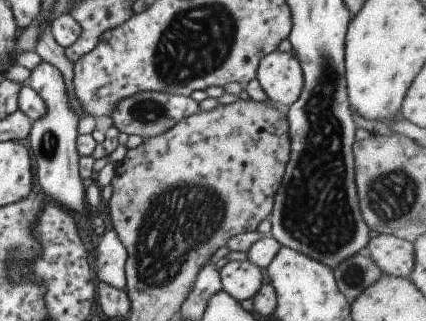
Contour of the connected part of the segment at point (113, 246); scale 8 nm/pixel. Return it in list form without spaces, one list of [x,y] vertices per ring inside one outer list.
[[[115,230],[105,232],[97,245],[97,269],[95,272],[97,280],[125,290],[127,285],[125,261],[127,261],[127,249],[123,247]]]

